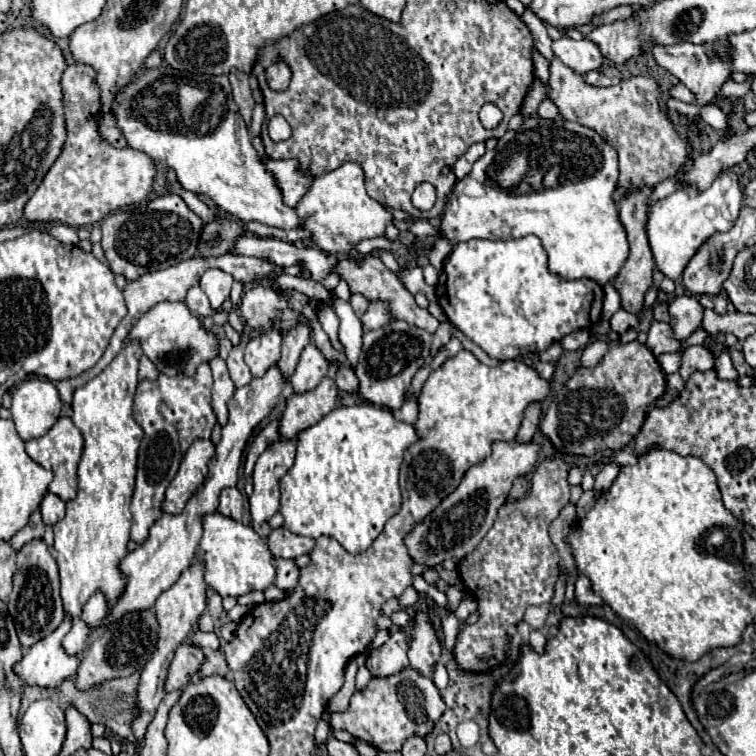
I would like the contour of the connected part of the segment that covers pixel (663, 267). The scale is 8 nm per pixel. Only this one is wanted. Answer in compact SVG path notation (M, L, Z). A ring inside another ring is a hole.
M730 170L722 172L704 192L698 192L694 186L686 186L652 204L646 220L646 236L658 270L670 280L676 280L686 268L690 256L694 256L694 252L714 232L730 230L730 224L734 224L734 220L738 218L740 208L742 208L742 190L738 184L738 176Z

